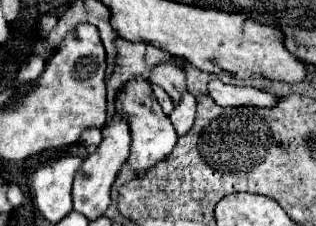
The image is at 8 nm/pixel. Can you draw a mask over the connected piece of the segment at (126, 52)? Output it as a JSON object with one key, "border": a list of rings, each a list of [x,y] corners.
{"border":[[[116,37],[116,59],[114,59],[114,71],[106,81],[107,91],[107,123],[110,123],[115,111],[115,95],[118,87],[124,85],[132,77],[148,77],[150,69],[160,61],[174,61],[180,65],[180,59],[172,57],[170,53],[164,53],[162,49],[156,49],[148,43],[132,43],[122,37]]]}

